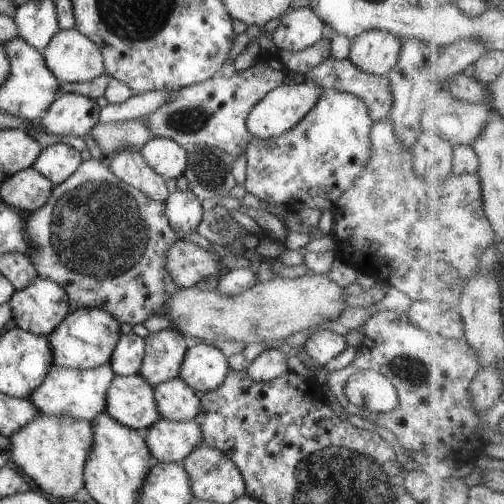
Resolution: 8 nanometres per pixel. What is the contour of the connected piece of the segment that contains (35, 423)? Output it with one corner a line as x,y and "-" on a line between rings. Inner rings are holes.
38,415
9,437
13,462
54,501
72,500
84,487
84,465
93,445
92,422
58,415

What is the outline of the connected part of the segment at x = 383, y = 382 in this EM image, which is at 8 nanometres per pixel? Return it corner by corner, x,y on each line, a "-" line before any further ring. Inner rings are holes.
372,369
352,373
346,378
343,391
353,405
372,412
391,411
399,400
396,387
387,375

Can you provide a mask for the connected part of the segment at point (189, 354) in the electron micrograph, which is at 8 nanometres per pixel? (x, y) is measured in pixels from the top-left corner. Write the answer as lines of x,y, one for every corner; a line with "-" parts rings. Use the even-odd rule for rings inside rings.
200,342
187,349
179,377
201,395
218,388
229,368
228,358
220,349

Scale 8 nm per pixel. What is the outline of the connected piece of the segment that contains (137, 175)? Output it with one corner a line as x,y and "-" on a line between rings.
124,149
107,157
108,167
126,184
137,188
148,198
165,202
169,197
166,179
156,174
138,150

